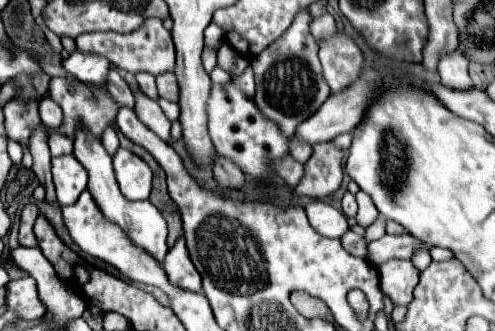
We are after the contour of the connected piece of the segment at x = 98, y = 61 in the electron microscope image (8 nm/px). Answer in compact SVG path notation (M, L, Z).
M75 50L67 60L63 60L63 68L71 76L79 78L81 82L101 86L107 80L107 74L109 74L109 60L105 60L103 56L83 54L83 52Z

